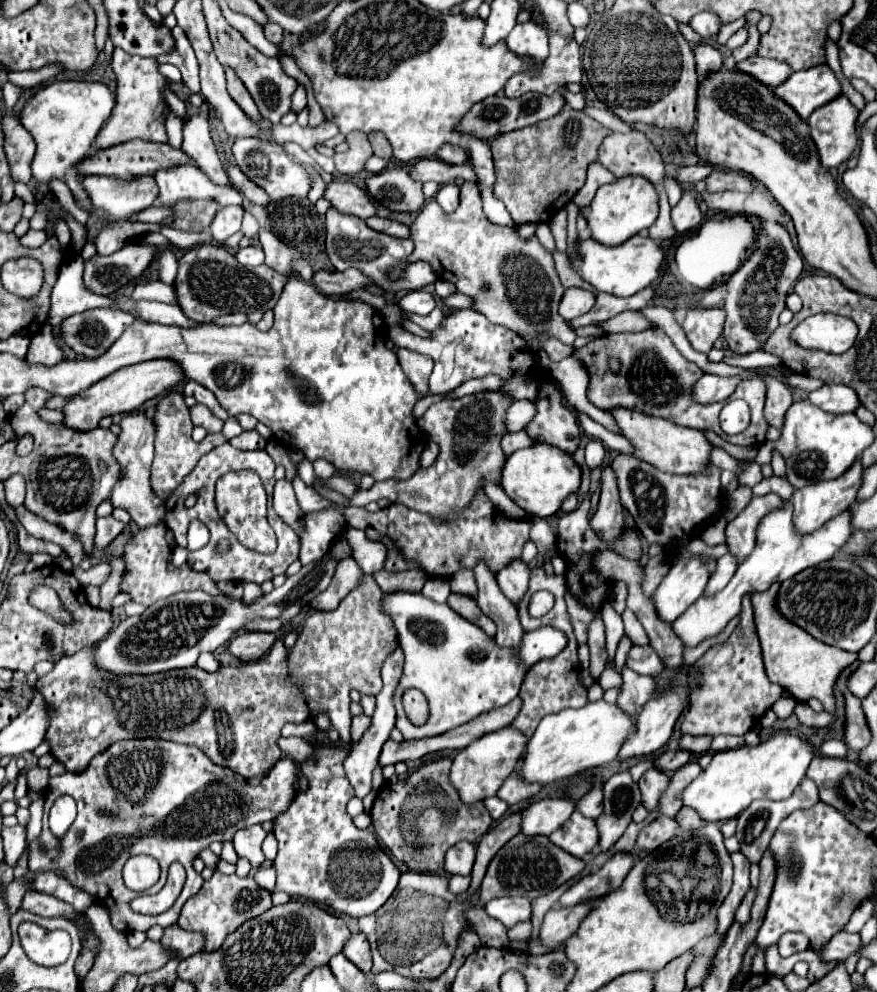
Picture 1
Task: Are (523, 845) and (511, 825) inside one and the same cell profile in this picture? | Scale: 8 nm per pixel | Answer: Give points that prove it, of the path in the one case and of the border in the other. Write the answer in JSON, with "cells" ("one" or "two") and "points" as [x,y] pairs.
{"cells":"two","points":[[479,888],[496,852],[516,834],[520,833]]}

